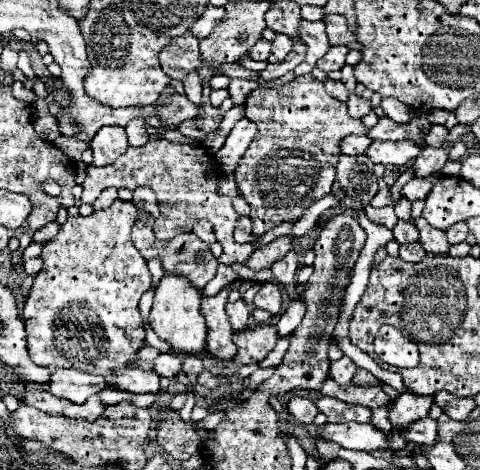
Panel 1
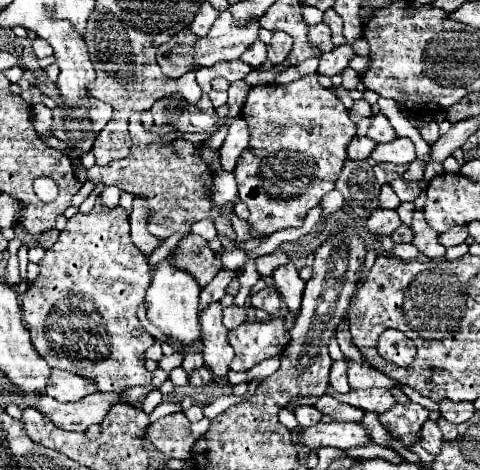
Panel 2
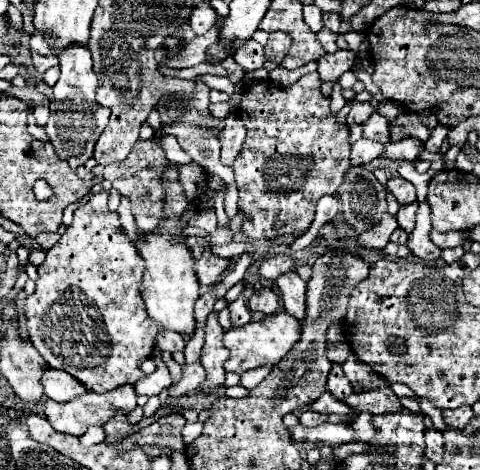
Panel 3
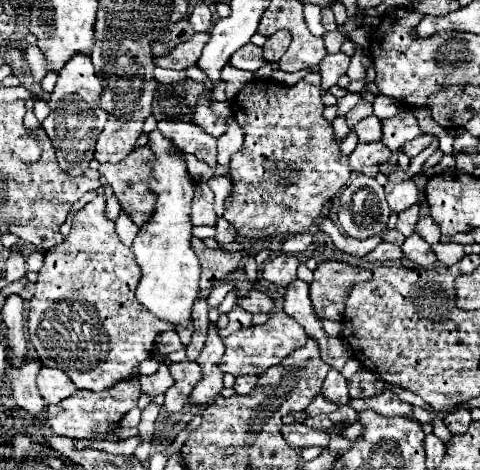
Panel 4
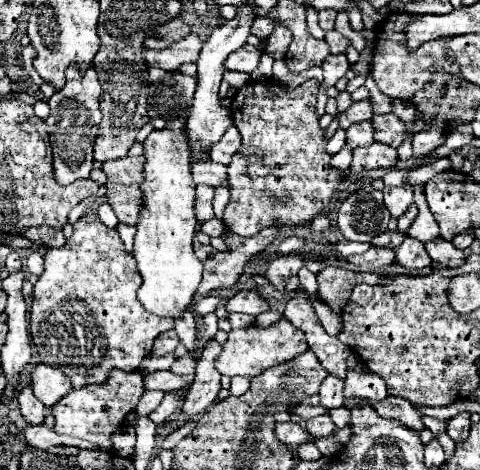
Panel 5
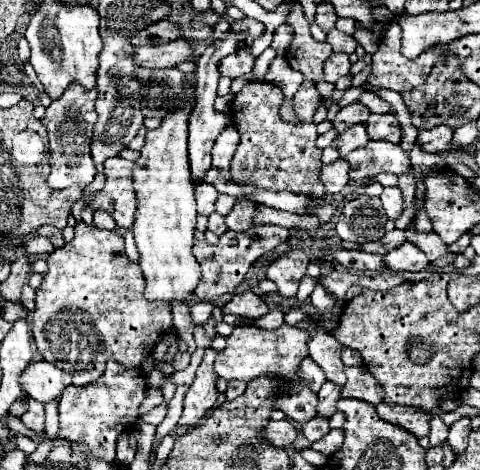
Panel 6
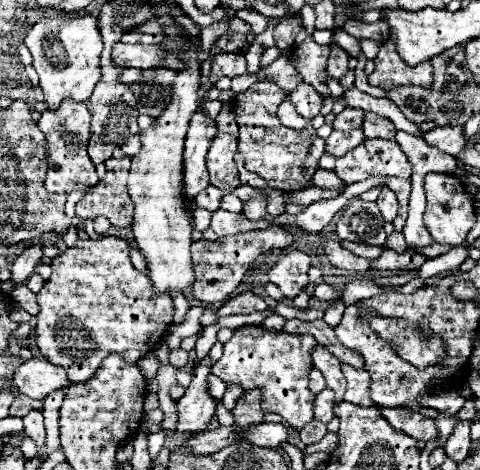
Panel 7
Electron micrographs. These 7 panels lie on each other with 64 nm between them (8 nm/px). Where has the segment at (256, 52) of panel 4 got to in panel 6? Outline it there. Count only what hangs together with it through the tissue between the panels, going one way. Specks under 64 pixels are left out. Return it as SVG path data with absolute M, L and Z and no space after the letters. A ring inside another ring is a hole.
M240 46L236 52L220 60L220 76L228 76L228 78L244 76L252 72L252 68L254 68L254 58L250 54L250 46Z

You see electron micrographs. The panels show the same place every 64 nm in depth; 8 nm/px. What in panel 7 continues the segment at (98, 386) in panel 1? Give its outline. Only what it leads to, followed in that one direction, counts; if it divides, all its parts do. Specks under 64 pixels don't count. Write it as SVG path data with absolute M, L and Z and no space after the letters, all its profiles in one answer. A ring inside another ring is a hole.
M30 358L16 368L14 384L22 394L34 400L44 400L50 392L66 386L68 376L64 368L54 366L44 358Z

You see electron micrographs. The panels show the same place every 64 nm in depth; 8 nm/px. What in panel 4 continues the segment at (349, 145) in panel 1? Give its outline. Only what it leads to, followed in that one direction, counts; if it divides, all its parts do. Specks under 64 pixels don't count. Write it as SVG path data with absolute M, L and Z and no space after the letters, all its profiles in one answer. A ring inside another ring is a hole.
M372 142L372 144L358 144L350 156L350 166L354 172L360 172L364 166L372 164L382 164L388 162L392 152L384 148L382 142Z

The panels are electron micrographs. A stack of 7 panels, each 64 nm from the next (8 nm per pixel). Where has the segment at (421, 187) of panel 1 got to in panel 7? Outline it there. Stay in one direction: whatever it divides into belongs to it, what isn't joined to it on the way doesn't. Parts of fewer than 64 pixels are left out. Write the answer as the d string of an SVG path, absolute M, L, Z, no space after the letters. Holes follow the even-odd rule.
M382 188L378 200L376 200L378 208L380 208L380 214L384 216L386 222L392 222L398 214L398 200L396 200L396 194L388 188Z

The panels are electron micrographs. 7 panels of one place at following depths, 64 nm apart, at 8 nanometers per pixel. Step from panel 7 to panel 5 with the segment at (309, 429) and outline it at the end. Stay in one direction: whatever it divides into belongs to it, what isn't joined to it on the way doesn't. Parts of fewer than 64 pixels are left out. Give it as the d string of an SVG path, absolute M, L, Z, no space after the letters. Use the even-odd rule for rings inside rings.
M322 414L322 416L312 418L312 420L306 422L306 432L308 432L310 436L314 436L314 438L330 436L330 434L334 432L334 428L336 428L336 426L332 424L332 420L330 420L328 414Z

